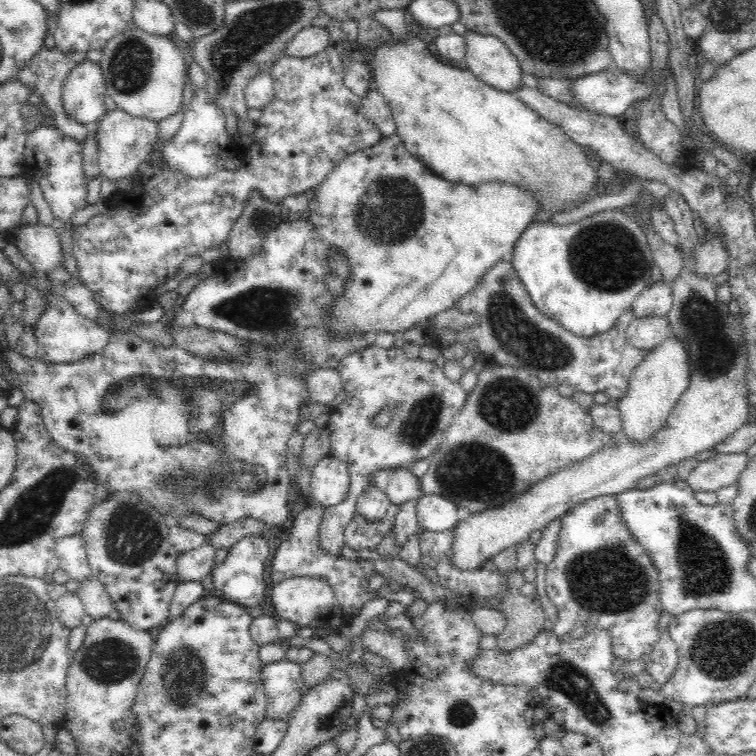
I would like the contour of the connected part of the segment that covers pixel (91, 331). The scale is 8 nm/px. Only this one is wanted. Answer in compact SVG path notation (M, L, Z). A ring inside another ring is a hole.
M44 292L46 310L35 322L33 329L37 343L37 357L52 364L62 364L82 360L85 356L103 352L110 342L109 329L98 326L98 323L84 318L61 296Z

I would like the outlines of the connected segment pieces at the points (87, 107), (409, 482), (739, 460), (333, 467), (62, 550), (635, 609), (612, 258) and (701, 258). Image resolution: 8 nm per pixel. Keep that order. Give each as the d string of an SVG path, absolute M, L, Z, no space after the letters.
M88 59L72 64L62 85L64 110L81 125L93 125L106 112L105 78L98 62Z
M384 468L374 474L372 486L384 491L390 502L404 504L408 500L419 500L425 496L421 480L409 468Z
M745 452L718 454L699 462L685 481L694 491L715 492L735 484L750 456Z
M336 457L321 458L311 474L310 500L324 508L338 504L348 491L347 464Z
M81 535L59 539L54 548L60 570L68 575L69 580L82 582L91 576L91 568Z
M604 495L596 496L590 500L586 500L576 508L568 511L563 517L561 517L561 527L556 537L556 554L554 560L546 565L546 578L545 578L545 589L547 597L553 602L554 606L558 609L558 621L553 624L552 632L563 639L567 639L569 630L574 626L575 620L585 619L589 625L588 630L600 627L600 629L608 629L612 638L612 648L616 656L621 657L624 661L636 660L649 656L654 644L660 638L662 632L657 629L658 620L660 620L661 614L663 613L663 606L661 605L660 595L658 588L660 587L661 581L658 574L658 569L654 566L654 563L650 560L650 555L646 553L644 545L640 544L640 541L632 535L632 532L628 531L626 527L626 521L622 519L622 511L620 511L620 501L616 495Z
M618 209L570 224L532 222L515 245L510 262L536 308L582 337L610 330L648 286L655 266L639 222Z
M720 239L700 242L694 251L694 271L700 277L714 278L728 269L728 251Z

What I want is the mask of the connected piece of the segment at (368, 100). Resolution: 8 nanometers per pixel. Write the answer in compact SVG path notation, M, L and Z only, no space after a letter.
M368 90L361 99L361 103L361 111L364 113L364 116L380 129L382 137L389 137L397 132L392 111L386 99L377 90Z

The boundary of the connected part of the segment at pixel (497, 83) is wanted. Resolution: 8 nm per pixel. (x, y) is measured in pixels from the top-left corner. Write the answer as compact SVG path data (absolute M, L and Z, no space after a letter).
M472 30L462 37L466 39L464 62L472 75L508 93L514 93L523 86L520 63L504 41Z

